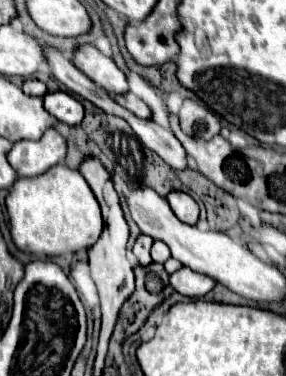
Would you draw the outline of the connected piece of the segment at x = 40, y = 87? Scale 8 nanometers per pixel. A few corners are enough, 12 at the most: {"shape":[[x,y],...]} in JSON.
{"shape":[[24,80],[22,92],[44,96],[46,86],[40,80]]}

